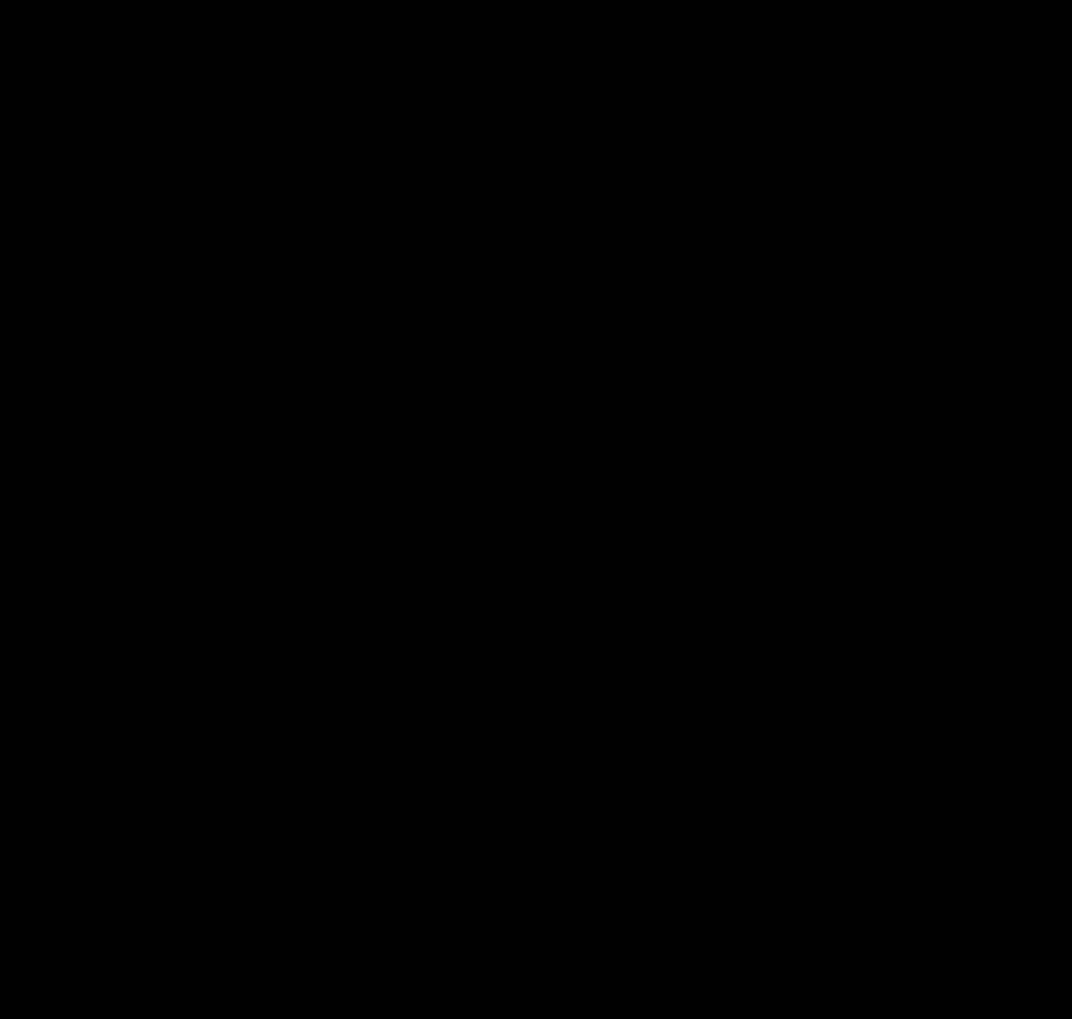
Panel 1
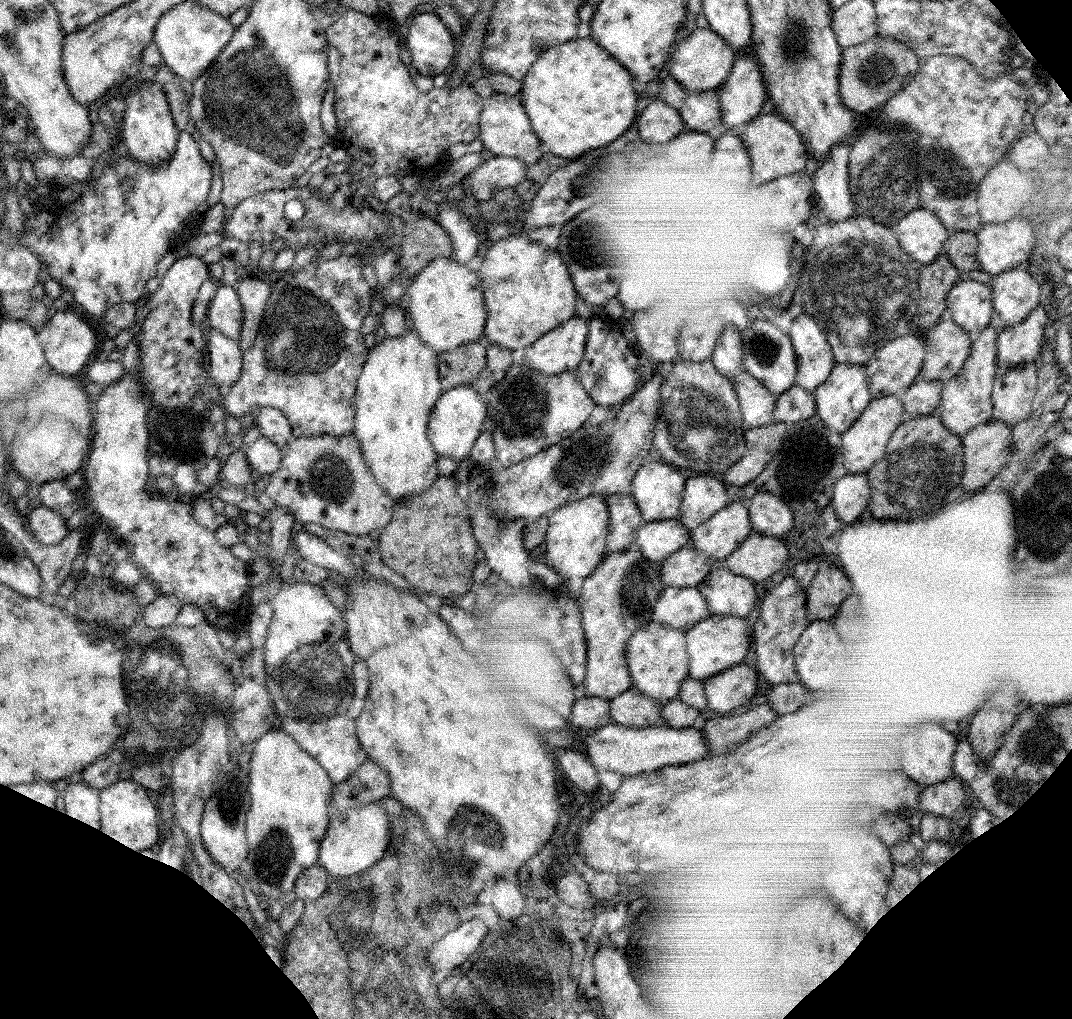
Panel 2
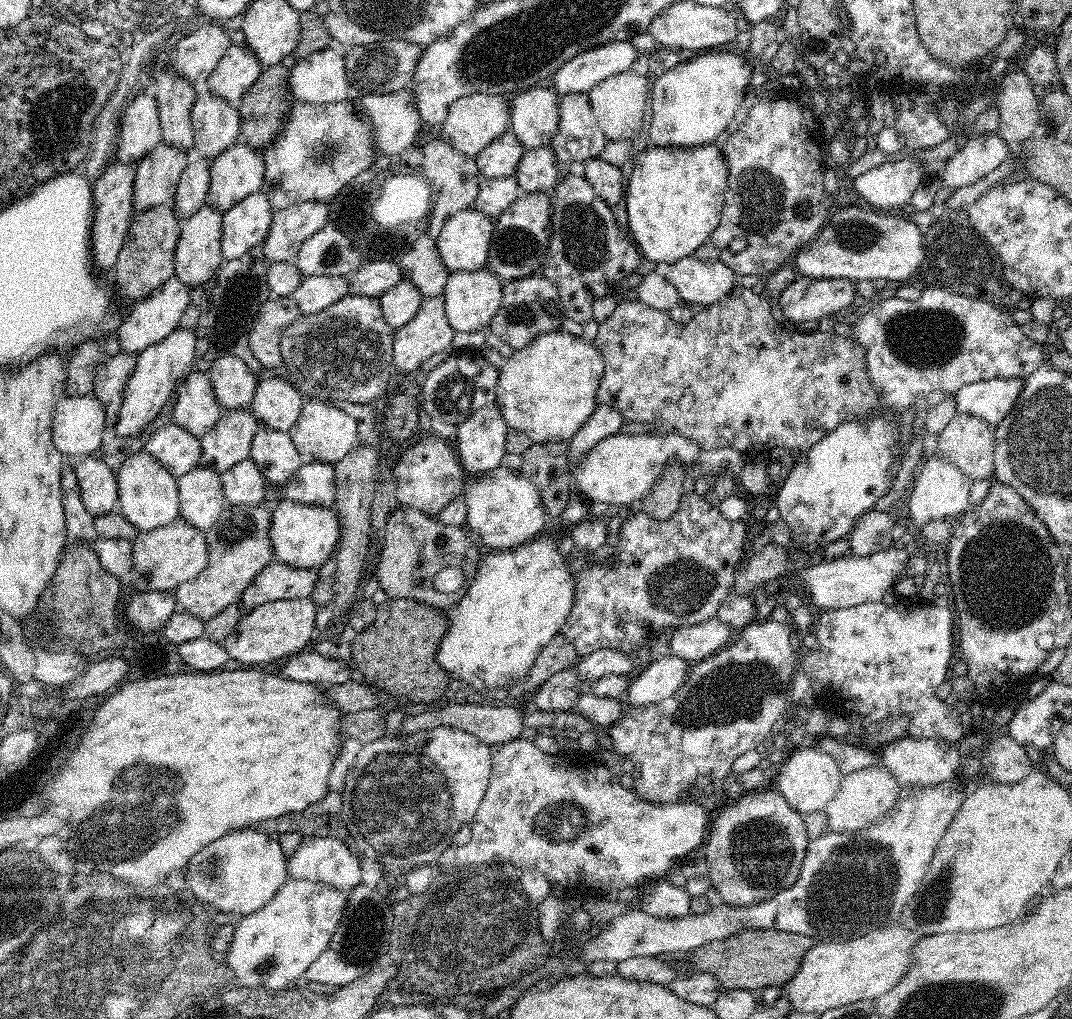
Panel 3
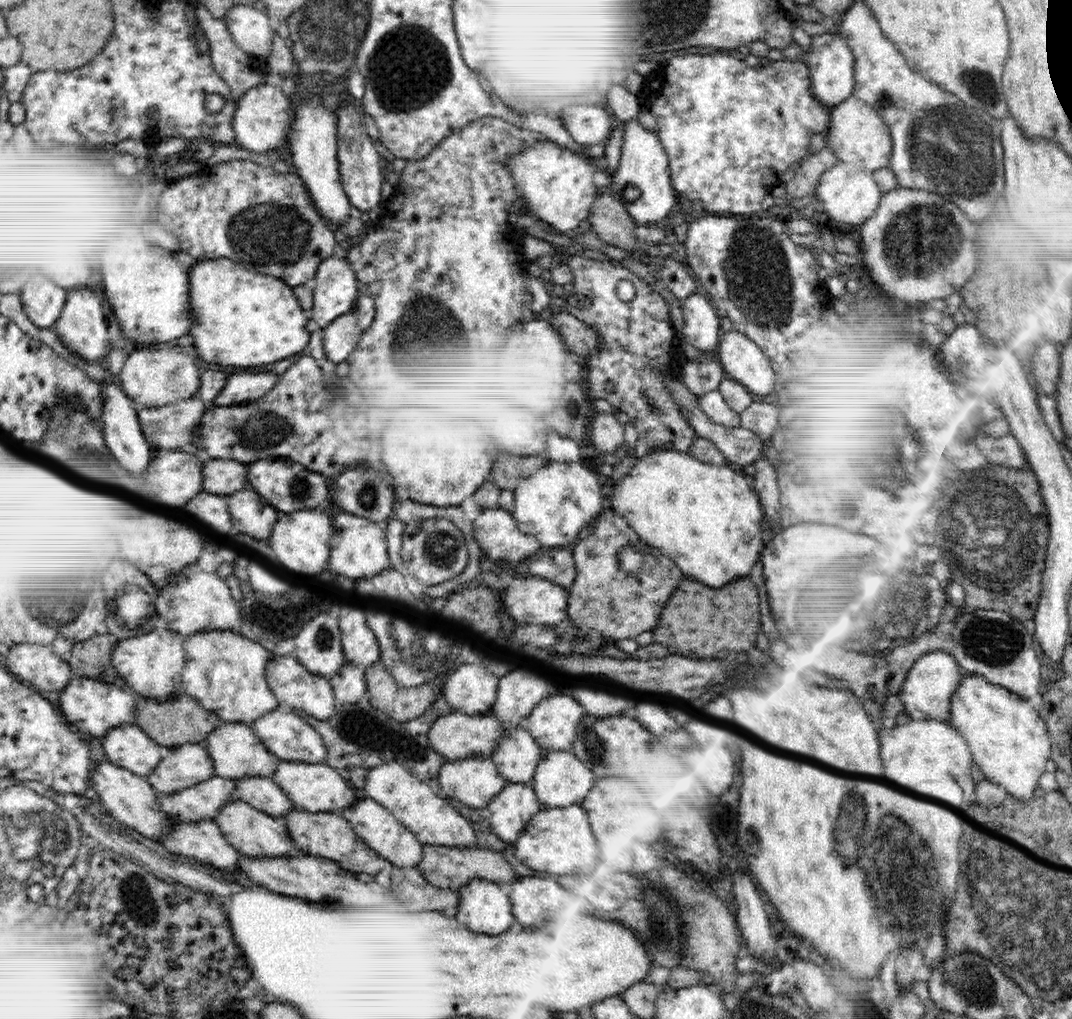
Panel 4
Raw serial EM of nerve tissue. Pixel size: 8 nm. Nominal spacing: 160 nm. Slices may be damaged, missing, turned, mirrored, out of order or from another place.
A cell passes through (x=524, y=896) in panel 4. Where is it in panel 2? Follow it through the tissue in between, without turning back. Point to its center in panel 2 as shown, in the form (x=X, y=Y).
(x=728, y=691)

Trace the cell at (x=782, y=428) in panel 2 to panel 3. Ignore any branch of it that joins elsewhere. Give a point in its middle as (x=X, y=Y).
(x=274, y=316)

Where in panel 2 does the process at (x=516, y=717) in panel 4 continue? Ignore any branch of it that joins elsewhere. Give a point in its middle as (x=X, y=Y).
(x=657, y=540)

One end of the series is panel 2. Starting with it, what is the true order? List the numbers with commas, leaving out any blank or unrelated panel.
2, 3, 4

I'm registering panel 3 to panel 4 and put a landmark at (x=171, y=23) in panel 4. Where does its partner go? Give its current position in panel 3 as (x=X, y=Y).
(x=963, y=106)

